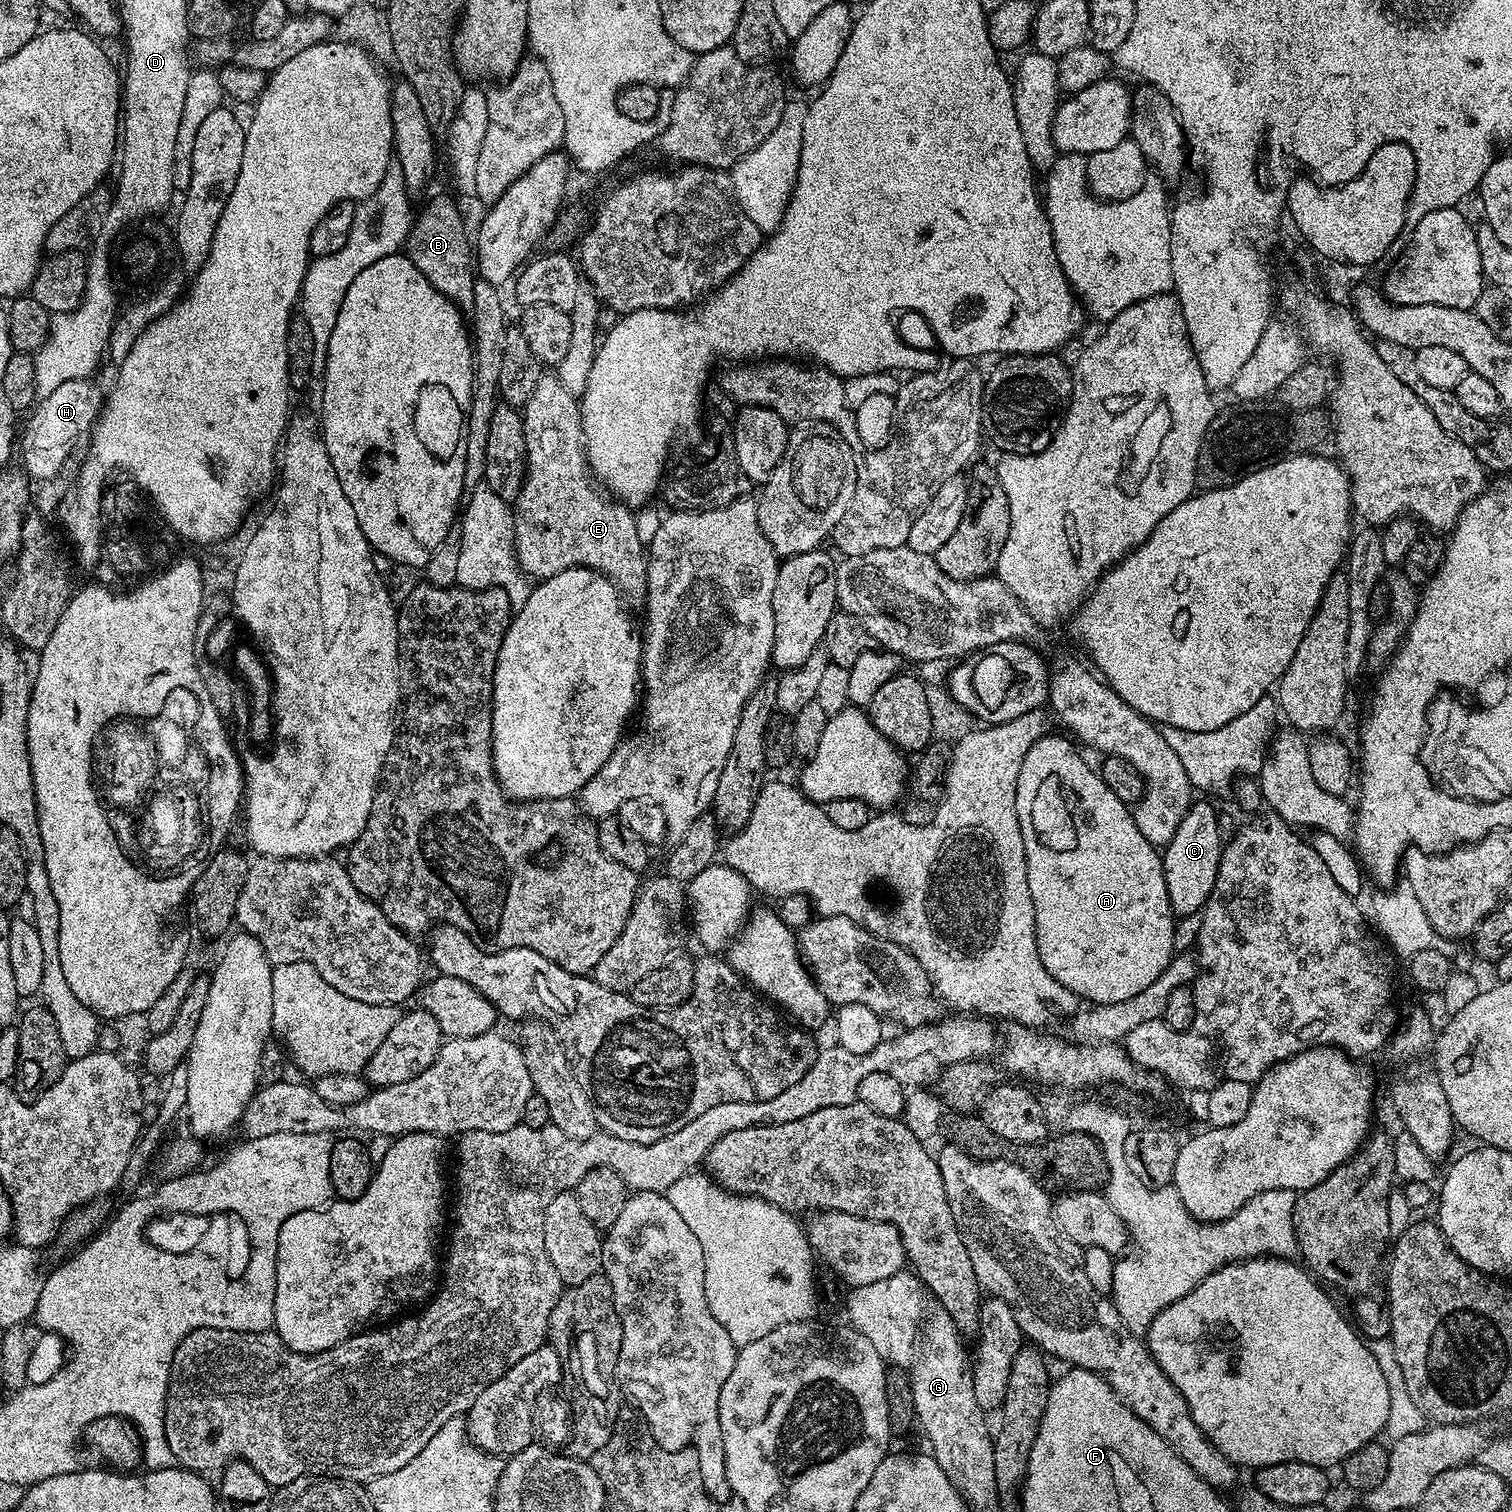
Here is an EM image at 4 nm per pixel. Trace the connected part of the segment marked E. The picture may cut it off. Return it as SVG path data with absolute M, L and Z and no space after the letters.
M554 374L541 375L530 402L522 409L524 437L528 458L524 469L524 484L514 501L514 538L516 560L524 575L533 581L548 580L554 574L562 574L567 568L592 568L611 580L617 592L629 605L645 599L648 594L648 558L646 545L638 540L635 515L627 505L606 494L588 466L584 452L584 431L580 421L580 405L577 397L563 388Z

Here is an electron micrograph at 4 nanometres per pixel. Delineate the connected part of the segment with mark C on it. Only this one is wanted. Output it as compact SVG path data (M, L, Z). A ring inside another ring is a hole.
M1193 803L1182 818L1178 830L1174 830L1174 838L1170 838L1170 842L1163 845L1162 859L1168 901L1177 917L1199 913L1214 890L1222 851L1222 839L1219 836L1221 825L1210 805Z

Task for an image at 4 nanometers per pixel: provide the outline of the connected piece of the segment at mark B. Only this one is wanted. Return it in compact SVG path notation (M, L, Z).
M436 196L424 209L420 212L420 217L413 219L411 221L410 227L408 229L408 238L406 241L406 255L408 261L413 264L415 268L419 270L420 273L426 278L426 282L430 282L430 286L434 286L434 290L438 290L441 294L445 296L448 300L452 301L457 308L461 310L471 309L472 303L474 302L474 282L478 279L477 273L474 271L474 244L470 239L470 232L468 236L468 228L464 225L464 216L460 213L460 208L451 200L448 196Z

